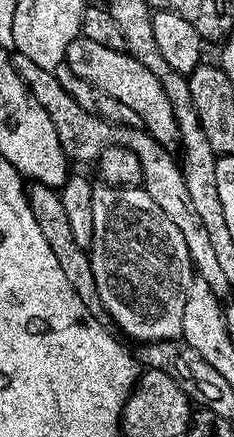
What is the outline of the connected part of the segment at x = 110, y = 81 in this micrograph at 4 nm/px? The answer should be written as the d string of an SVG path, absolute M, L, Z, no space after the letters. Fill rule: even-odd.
M80 35L73 39L73 43L69 43L65 65L71 69L75 77L87 82L102 96L104 93L104 98L129 107L129 111L133 111L133 115L139 117L139 125L150 137L157 139L157 143L170 150L179 145L179 128L173 115L173 103L169 103L169 95L165 95L161 79L157 79L153 71L149 71L144 63L139 62L129 52L104 47L94 39Z

